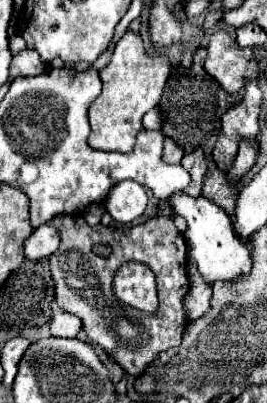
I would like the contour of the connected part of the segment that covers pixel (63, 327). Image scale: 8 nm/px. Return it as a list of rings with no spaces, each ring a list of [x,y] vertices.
[[[59,312],[53,316],[49,330],[51,330],[51,336],[57,336],[57,338],[75,338],[77,332],[81,330],[81,320],[73,314]]]

